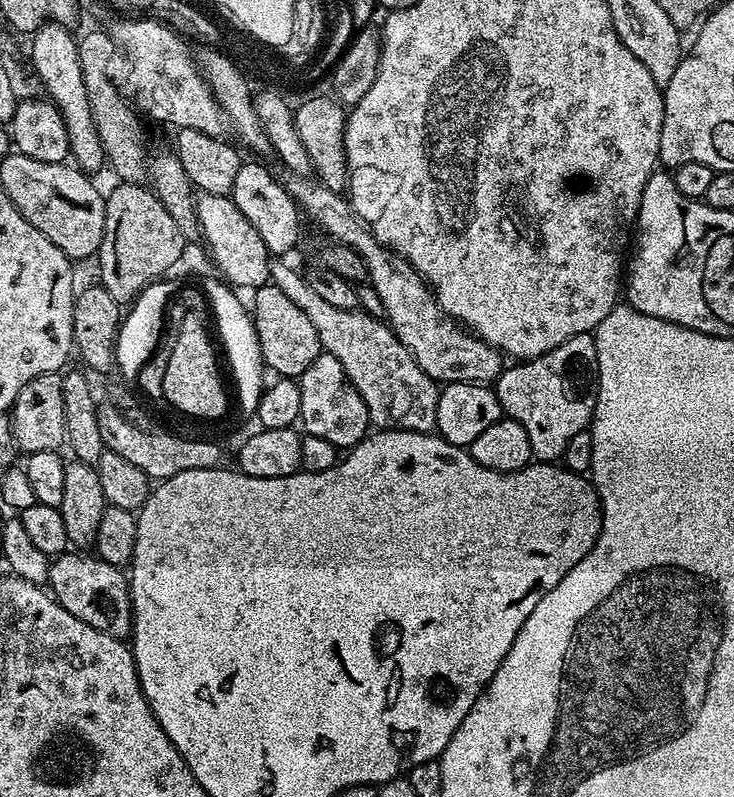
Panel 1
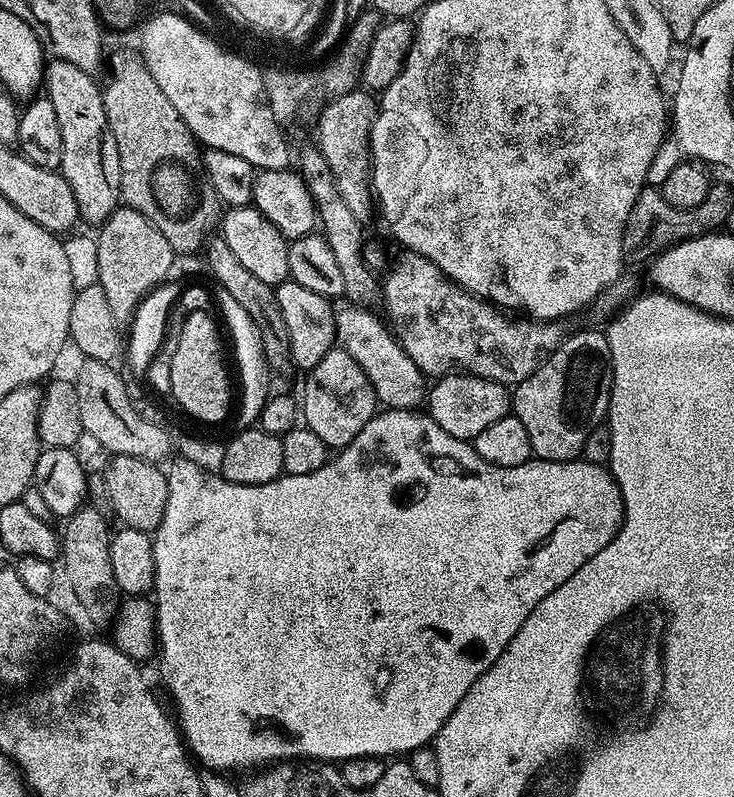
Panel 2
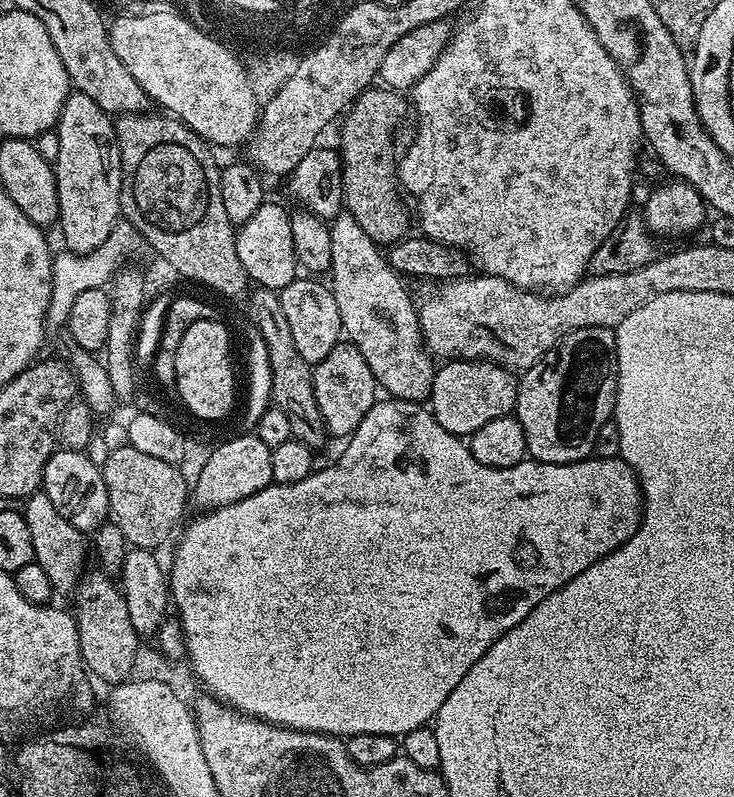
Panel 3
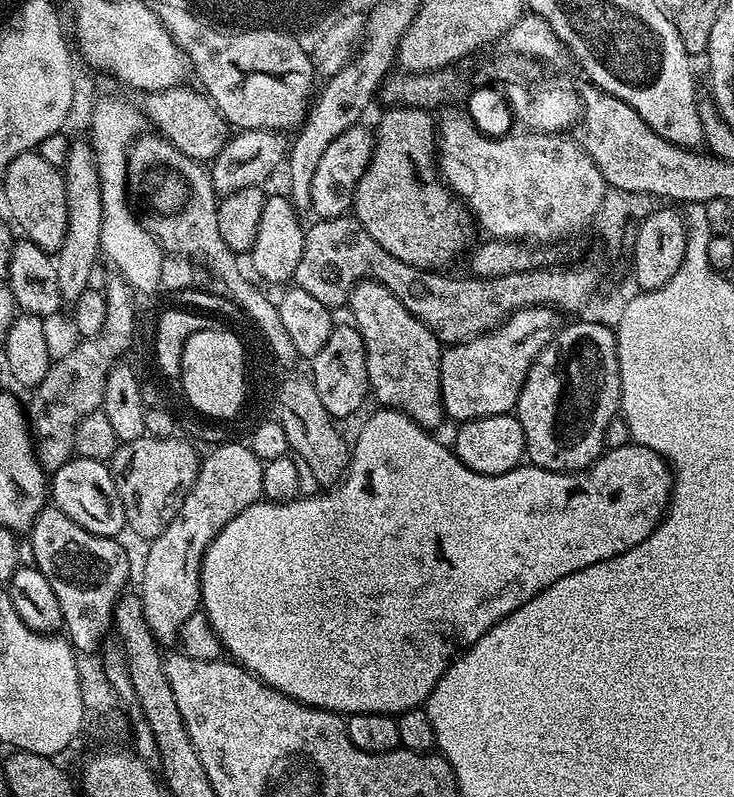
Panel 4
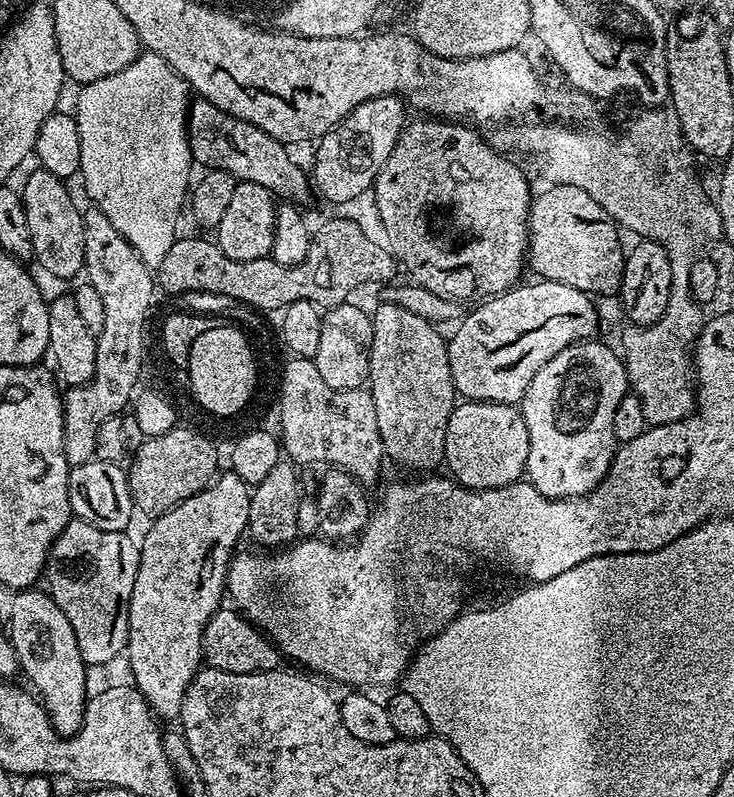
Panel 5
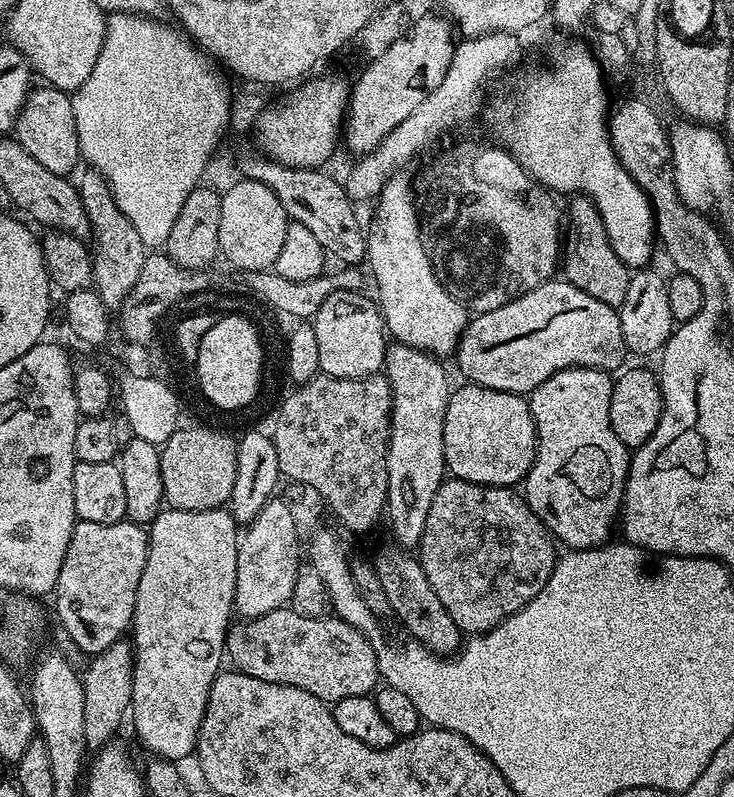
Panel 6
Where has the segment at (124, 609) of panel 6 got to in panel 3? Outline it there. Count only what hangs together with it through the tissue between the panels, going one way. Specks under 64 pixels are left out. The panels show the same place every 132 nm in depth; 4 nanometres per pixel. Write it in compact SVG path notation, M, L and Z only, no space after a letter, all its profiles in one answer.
M43 490L27 497L23 501L22 511L26 518L26 526L30 526L30 538L34 538L34 554L36 555L34 562L42 566L42 570L46 570L53 589L57 593L71 593L89 567L89 537L79 532L74 526L70 526L70 522L66 522L66 518L62 518L62 514L54 510L54 502L50 502L50 498Z

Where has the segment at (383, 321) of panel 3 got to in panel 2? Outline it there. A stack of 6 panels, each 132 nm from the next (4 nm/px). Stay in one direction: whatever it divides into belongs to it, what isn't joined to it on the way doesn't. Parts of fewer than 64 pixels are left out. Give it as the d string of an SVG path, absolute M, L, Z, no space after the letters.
M319 147L304 148L300 152L300 165L298 171L300 177L306 182L310 190L310 198L316 207L316 219L319 227L322 229L322 235L330 250L334 252L335 261L342 270L342 282L344 283L343 295L349 296L351 303L356 306L372 306L377 303L381 295L382 288L378 283L374 273L364 265L363 246L366 241L366 235L362 229L362 221L354 218L354 214L346 206L342 194L338 194L338 186L334 182L334 173L330 170L326 158L319 150Z

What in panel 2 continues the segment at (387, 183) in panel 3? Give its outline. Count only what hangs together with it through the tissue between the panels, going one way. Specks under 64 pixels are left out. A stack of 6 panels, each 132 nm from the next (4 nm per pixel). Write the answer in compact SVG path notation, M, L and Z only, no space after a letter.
M367 90L340 92L336 100L321 109L316 124L316 140L320 152L334 173L338 194L348 209L362 222L374 216L374 193L371 186L372 155L368 152L368 139L372 133L372 119L376 116L377 101Z

